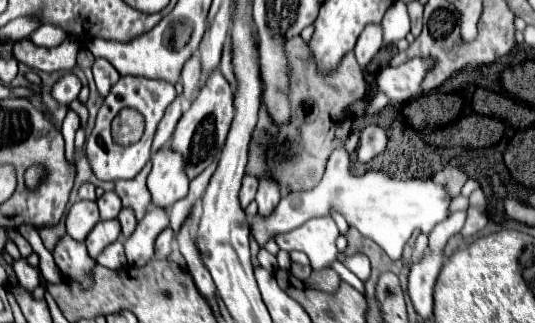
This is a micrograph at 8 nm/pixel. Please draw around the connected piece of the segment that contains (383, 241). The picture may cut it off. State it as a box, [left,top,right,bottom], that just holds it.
[252,149,450,259]

